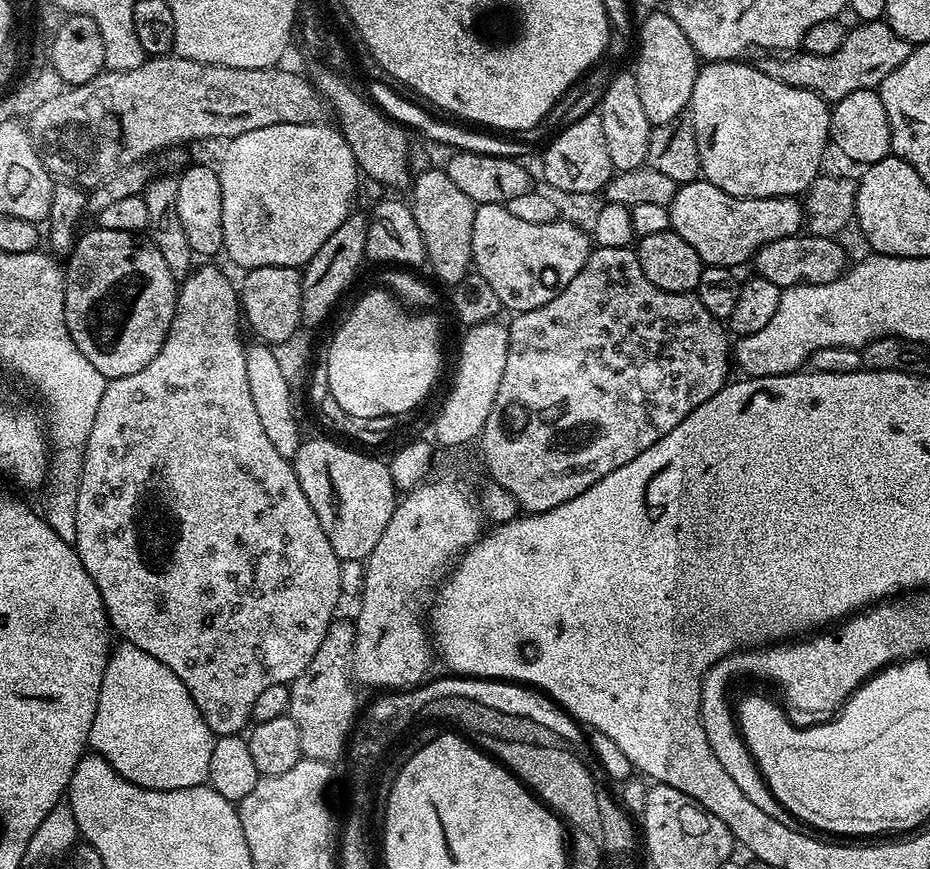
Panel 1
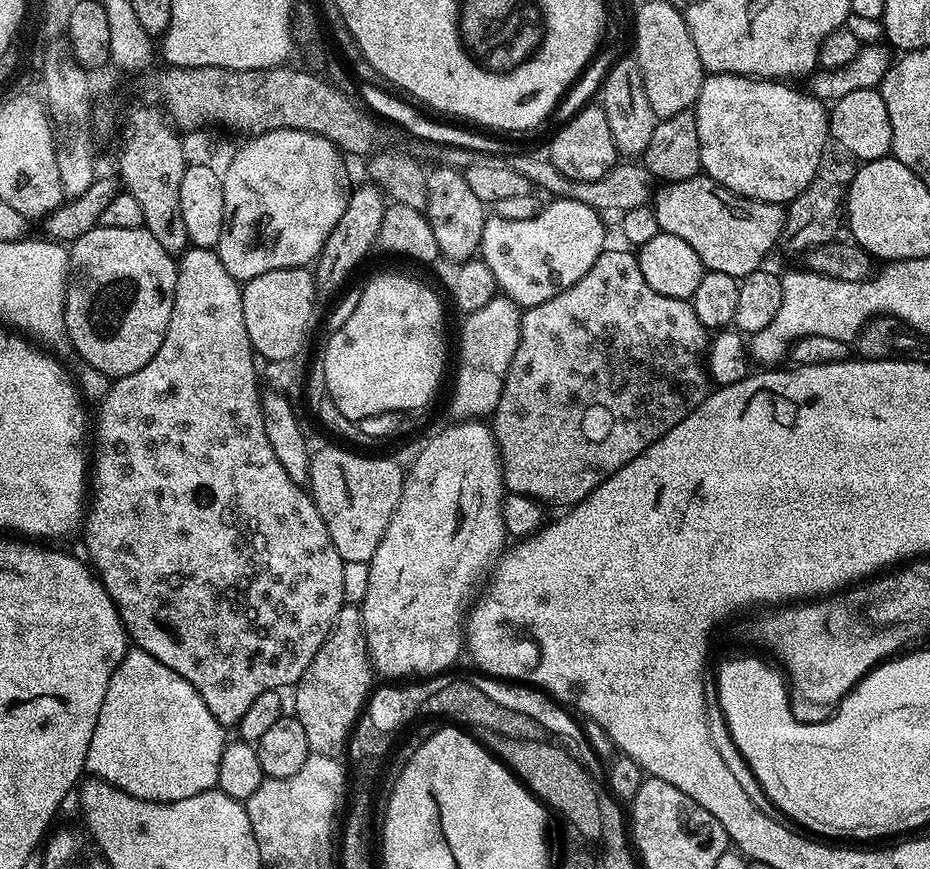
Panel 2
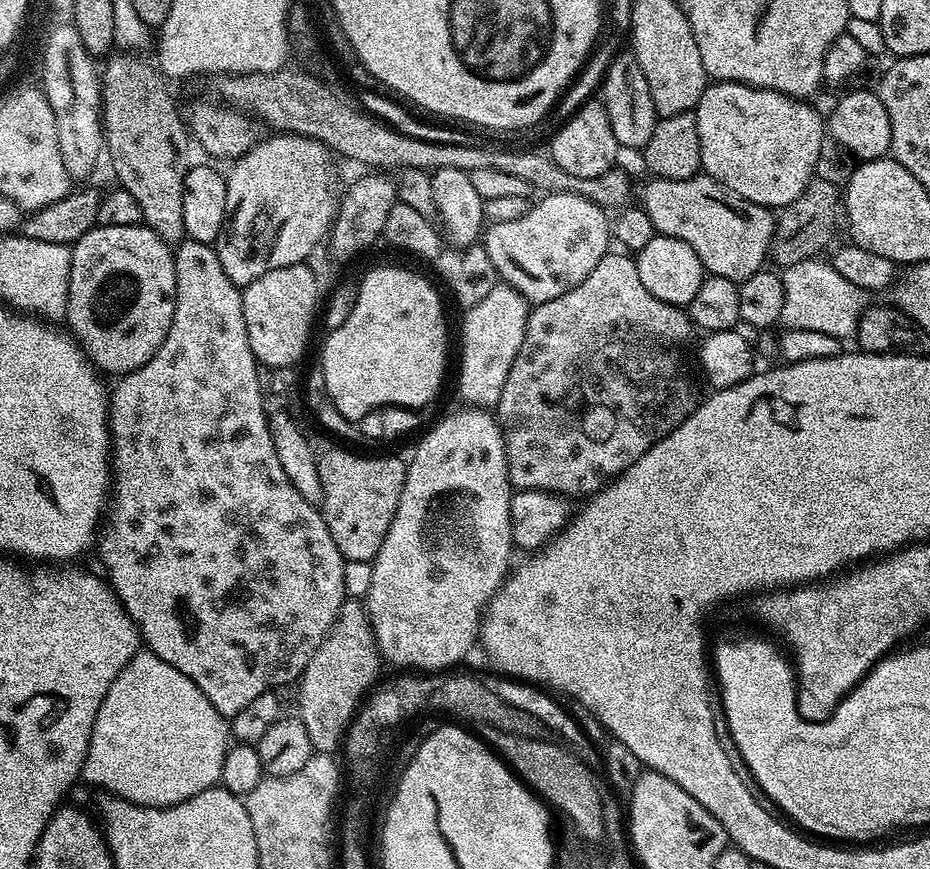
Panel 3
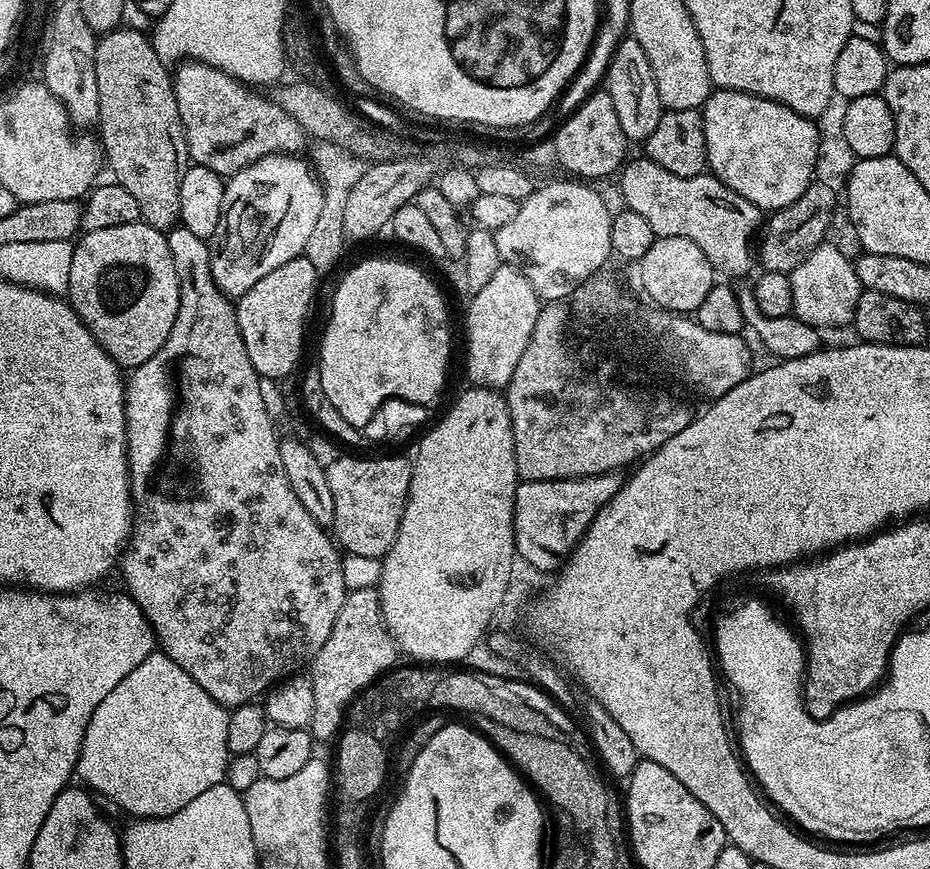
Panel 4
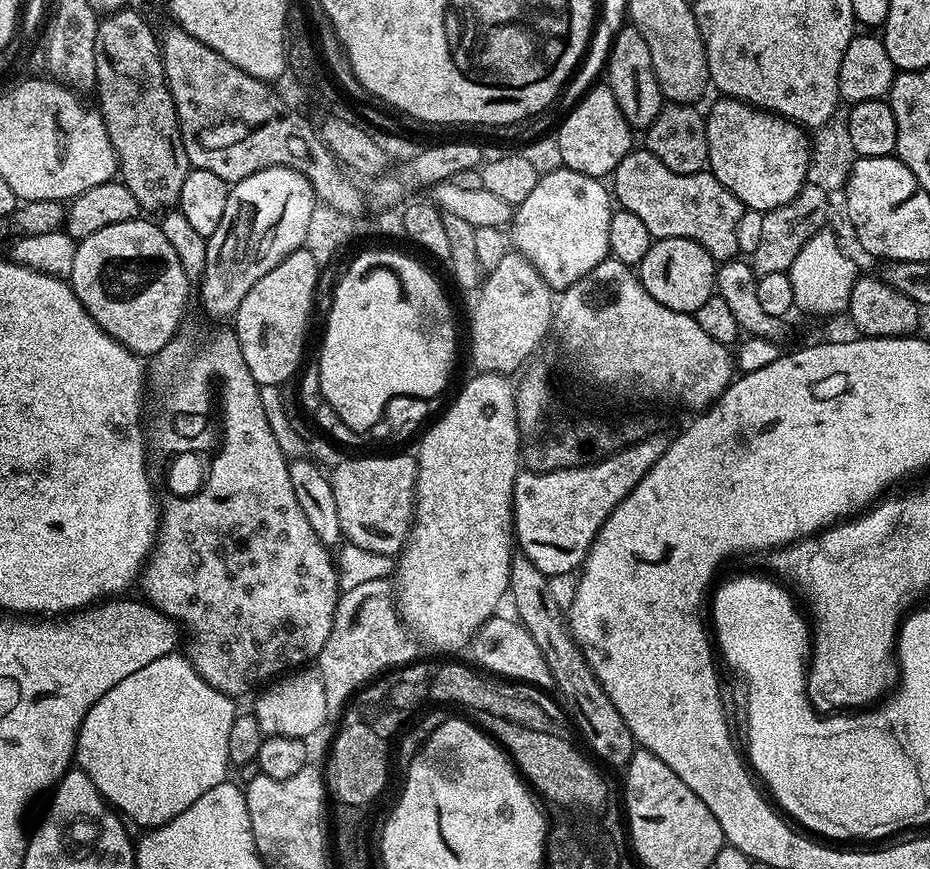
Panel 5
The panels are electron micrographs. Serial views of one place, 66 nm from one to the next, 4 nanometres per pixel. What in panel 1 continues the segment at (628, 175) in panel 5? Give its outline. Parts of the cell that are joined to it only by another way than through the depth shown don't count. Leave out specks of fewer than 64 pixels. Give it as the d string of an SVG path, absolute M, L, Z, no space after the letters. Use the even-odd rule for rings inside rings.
M703 178L679 185L667 210L672 223L671 231L690 246L694 246L694 250L705 265L735 266L734 264L740 264L743 260L751 261L759 248L778 238L797 235L806 224L804 205L795 196L731 196L726 194L726 190L714 186Z

